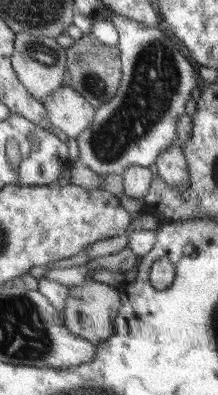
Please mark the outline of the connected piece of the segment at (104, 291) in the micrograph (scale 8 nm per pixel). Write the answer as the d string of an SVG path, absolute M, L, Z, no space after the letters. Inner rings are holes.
M91 276L89 281L84 281L80 285L69 287L69 293L65 297L65 309L63 310L63 325L76 336L97 346L100 342L107 341L116 332L114 322L121 312L121 293L111 285L97 281Z

